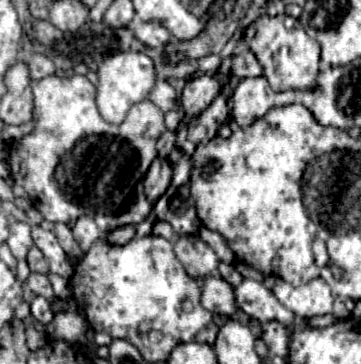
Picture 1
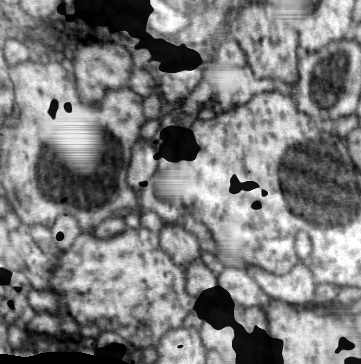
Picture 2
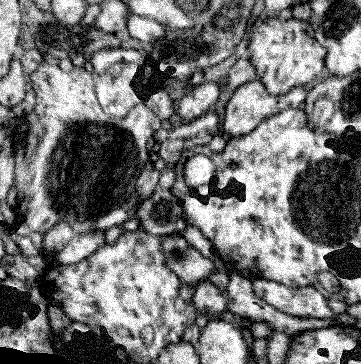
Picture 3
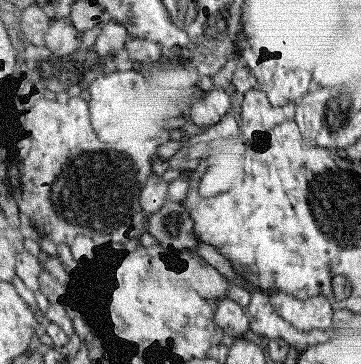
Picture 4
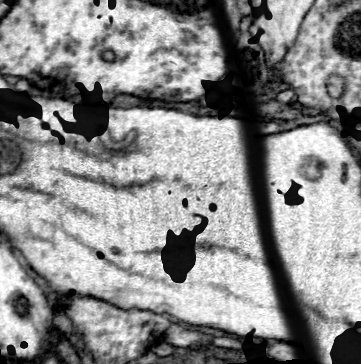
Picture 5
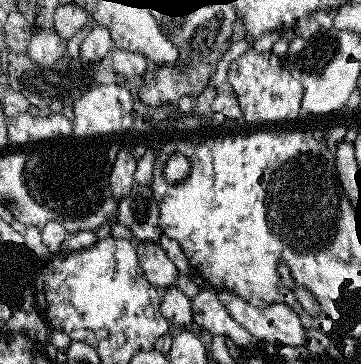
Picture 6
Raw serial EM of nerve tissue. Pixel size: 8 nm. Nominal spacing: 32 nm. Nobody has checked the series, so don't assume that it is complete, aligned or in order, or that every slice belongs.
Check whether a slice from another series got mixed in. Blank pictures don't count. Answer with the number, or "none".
5

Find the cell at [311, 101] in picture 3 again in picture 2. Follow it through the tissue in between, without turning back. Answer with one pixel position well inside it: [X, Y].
[329, 84]

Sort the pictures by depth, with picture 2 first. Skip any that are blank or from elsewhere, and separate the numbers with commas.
2, 1, 6, 4, 3

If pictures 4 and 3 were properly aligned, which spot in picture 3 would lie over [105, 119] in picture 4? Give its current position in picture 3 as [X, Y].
[110, 94]

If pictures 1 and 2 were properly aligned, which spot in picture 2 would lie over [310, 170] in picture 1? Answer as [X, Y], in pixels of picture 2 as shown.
[289, 162]

